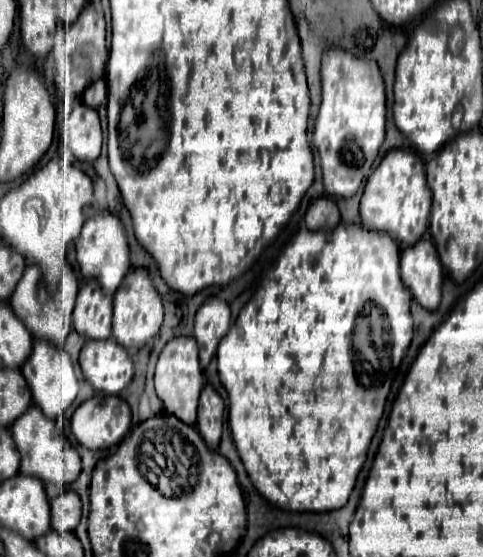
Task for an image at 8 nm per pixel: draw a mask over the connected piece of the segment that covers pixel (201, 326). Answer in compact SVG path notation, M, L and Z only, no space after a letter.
M208 297L194 317L194 339L200 349L200 365L208 367L212 355L216 353L218 341L230 329L230 307L224 299Z

